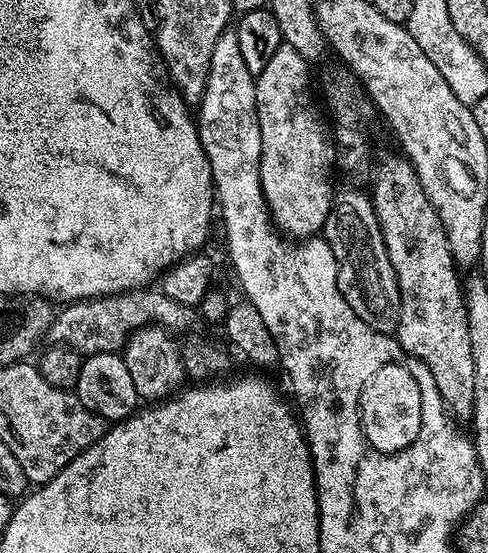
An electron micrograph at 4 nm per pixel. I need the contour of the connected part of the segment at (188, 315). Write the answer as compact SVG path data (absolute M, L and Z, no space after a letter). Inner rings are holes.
M137 289L122 295L103 295L100 299L80 299L61 307L64 308L55 312L47 342L74 349L81 357L123 352L134 332L153 325L159 325L169 333L187 332L187 327L198 319L193 308L166 297L159 289Z

